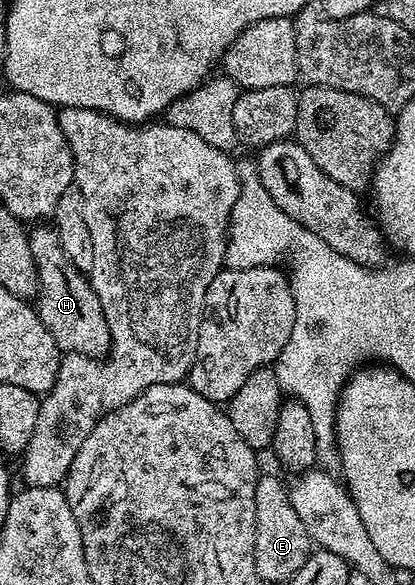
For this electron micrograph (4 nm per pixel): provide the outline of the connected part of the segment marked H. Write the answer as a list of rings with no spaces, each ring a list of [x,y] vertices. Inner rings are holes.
[[[37,226],[28,233],[31,253],[37,267],[37,295],[35,307],[37,317],[43,326],[55,338],[62,353],[83,354],[94,358],[105,358],[111,347],[111,334],[107,326],[107,318],[103,314],[103,306],[99,306],[99,298],[93,285],[89,283],[86,273],[81,272],[67,258],[63,246],[59,242],[59,234],[52,226]]]

